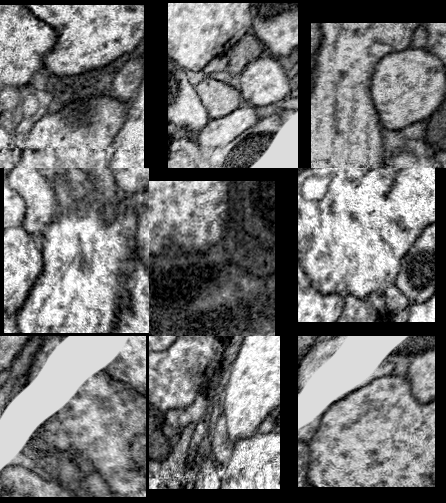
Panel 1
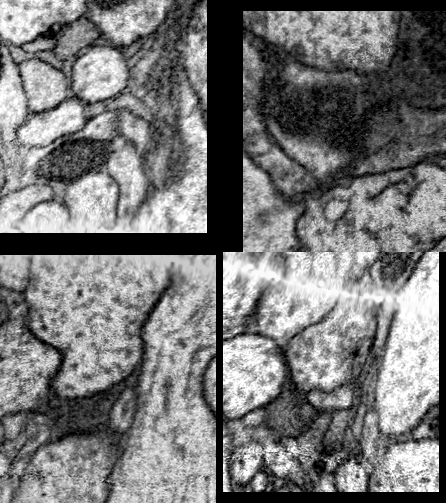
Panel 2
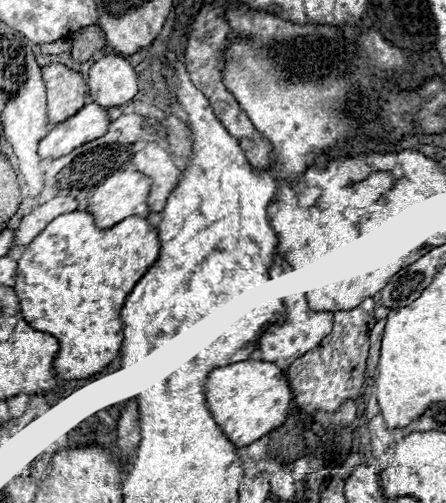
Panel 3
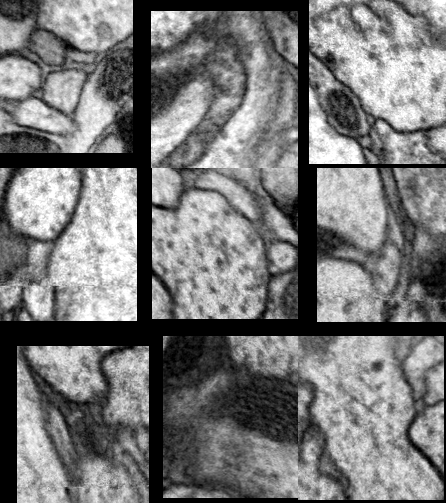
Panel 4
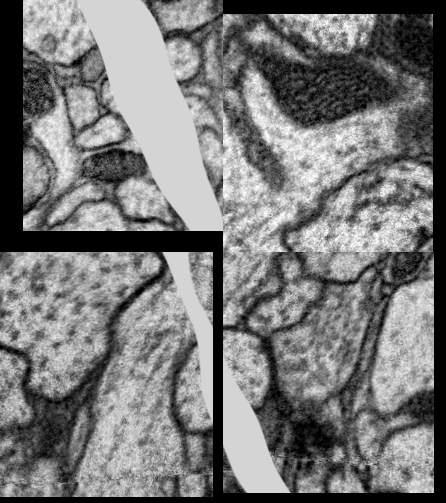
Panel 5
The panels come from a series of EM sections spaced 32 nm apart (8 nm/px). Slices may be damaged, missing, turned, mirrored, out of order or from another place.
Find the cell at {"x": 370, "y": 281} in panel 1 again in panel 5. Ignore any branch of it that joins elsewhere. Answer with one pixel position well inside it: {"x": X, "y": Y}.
{"x": 377, "y": 217}

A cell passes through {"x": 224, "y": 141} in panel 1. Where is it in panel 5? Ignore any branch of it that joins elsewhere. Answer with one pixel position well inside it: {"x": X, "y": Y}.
{"x": 111, "y": 128}

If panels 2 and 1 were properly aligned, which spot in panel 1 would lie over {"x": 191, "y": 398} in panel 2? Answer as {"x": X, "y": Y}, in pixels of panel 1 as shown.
{"x": 359, "y": 91}

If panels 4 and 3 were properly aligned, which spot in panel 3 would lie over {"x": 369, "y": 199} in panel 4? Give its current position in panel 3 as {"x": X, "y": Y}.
{"x": 391, "y": 374}

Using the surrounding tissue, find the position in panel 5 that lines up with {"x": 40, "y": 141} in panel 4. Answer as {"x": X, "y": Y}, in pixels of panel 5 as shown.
{"x": 100, "y": 158}

